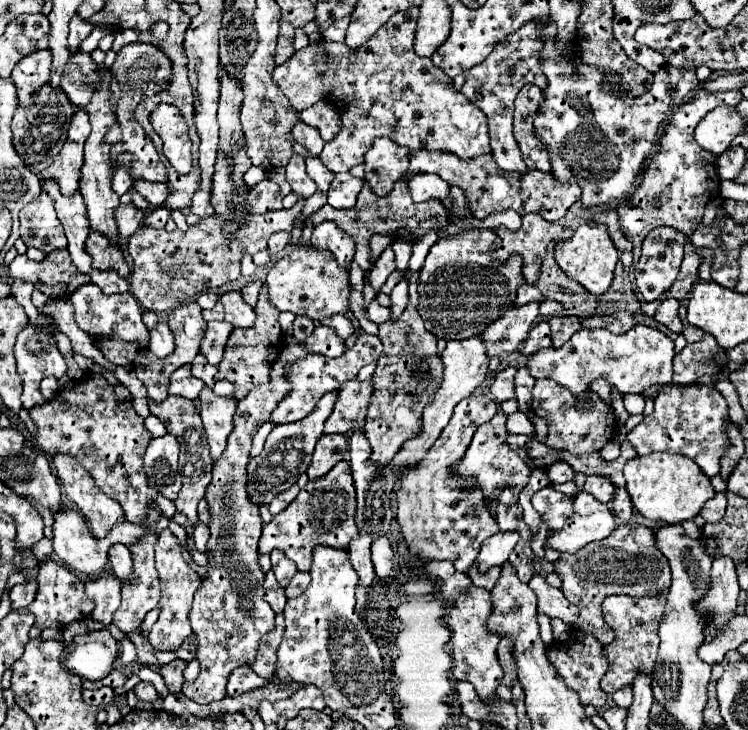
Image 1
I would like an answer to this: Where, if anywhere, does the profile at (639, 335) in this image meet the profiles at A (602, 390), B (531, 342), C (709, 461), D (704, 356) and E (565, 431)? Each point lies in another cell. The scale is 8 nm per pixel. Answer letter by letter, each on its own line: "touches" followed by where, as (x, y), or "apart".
A: touches (603, 379)
B: touches (539, 349)
C: touches (663, 384)
D: touches (672, 367)
E: touches (563, 386)

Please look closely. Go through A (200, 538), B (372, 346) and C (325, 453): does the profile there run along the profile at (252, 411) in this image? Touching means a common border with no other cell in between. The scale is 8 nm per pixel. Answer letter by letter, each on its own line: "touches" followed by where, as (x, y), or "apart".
A: touches (207, 539)
B: touches (289, 380)
C: apart

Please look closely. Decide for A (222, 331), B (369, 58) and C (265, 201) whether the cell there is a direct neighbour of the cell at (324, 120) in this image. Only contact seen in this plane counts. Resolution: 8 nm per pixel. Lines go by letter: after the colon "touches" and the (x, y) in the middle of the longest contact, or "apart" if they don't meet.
A: apart
B: touches (335, 109)
C: apart

